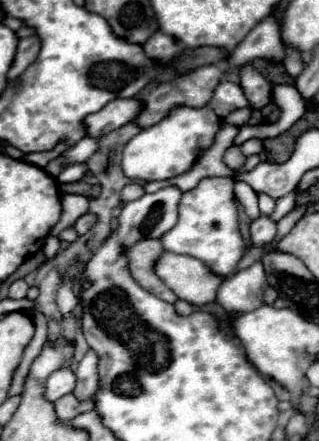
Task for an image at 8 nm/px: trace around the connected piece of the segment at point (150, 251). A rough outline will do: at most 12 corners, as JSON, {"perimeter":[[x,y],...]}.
{"perimeter":[[142,239],[124,249],[134,281],[158,299],[178,297],[152,273],[164,253],[158,239]]}

